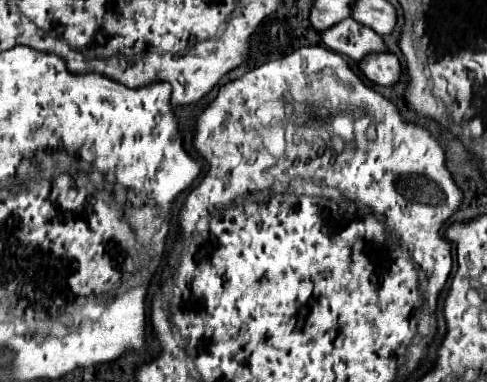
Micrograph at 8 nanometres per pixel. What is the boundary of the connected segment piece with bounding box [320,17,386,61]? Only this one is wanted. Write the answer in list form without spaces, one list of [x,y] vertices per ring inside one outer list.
[[[350,17],[320,31],[320,37],[328,49],[354,61],[360,61],[364,55],[374,51],[386,51],[386,45],[380,35]]]

